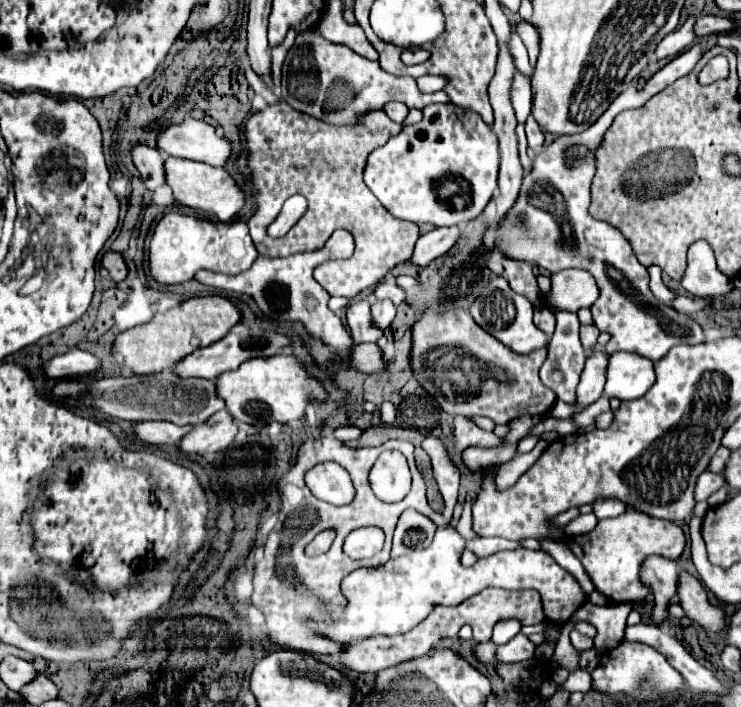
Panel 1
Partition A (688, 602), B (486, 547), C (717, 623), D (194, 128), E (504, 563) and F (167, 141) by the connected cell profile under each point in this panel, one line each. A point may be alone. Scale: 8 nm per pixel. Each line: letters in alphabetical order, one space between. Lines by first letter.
A C
B
D F
E

